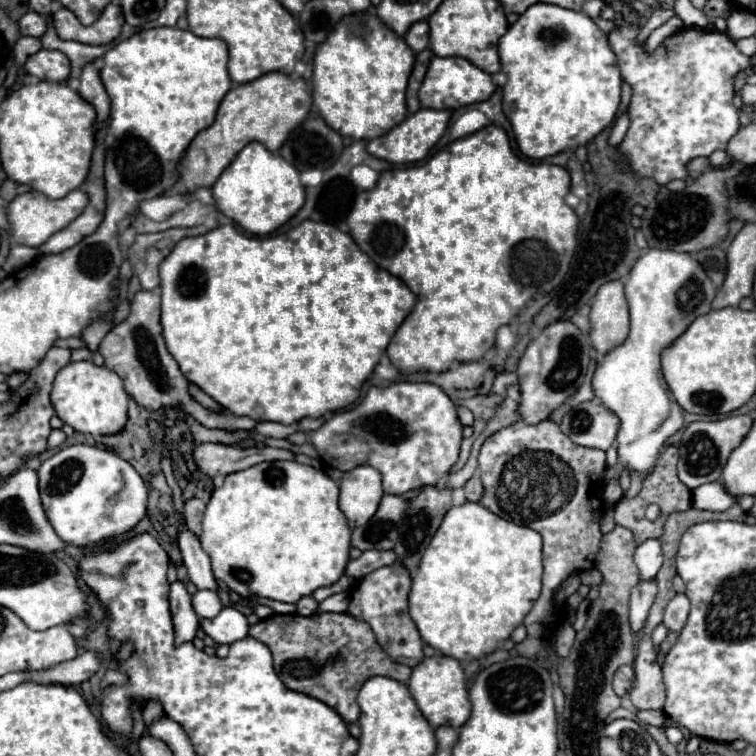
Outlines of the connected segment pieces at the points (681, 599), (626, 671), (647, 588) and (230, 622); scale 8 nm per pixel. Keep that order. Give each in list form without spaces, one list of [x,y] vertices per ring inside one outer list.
[[[676,595],[668,607],[666,607],[666,613],[664,613],[664,625],[670,629],[670,631],[676,631],[680,633],[682,627],[686,625],[686,619],[690,615],[690,601],[686,595]]]
[[[628,665],[620,667],[616,671],[616,675],[614,675],[614,691],[622,697],[622,695],[626,695],[630,691],[632,685],[634,685],[634,669],[628,667]]]
[[[648,581],[648,583],[638,583],[632,589],[630,595],[630,627],[634,633],[638,633],[646,619],[648,619],[648,611],[654,603],[656,597],[656,581]]]
[[[234,607],[222,609],[214,619],[200,619],[200,627],[216,643],[234,643],[248,635],[246,615]]]

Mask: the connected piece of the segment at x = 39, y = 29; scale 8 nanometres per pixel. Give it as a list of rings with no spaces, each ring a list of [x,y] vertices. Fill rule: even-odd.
[[[28,11],[22,19],[20,19],[20,31],[22,35],[30,35],[30,37],[42,37],[46,33],[46,21],[42,15],[38,15],[36,11]]]

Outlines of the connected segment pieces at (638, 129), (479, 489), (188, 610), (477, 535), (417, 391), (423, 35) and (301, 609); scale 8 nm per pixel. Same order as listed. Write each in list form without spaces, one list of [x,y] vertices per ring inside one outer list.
[[[636,23],[632,25],[622,25],[622,27],[616,27],[610,35],[608,35],[608,41],[610,41],[610,47],[612,51],[616,53],[618,57],[618,67],[620,67],[620,73],[622,73],[622,79],[632,87],[632,103],[630,103],[630,109],[628,109],[628,115],[630,115],[630,129],[624,137],[624,141],[620,143],[620,151],[622,155],[628,157],[630,161],[630,169],[634,171],[634,175],[638,177],[648,177],[648,179],[654,179],[658,185],[668,185],[670,181],[674,179],[686,179],[688,177],[688,163],[696,157],[708,157],[712,155],[714,151],[718,149],[726,149],[728,141],[738,133],[740,129],[740,121],[738,121],[738,109],[734,107],[734,77],[736,73],[740,73],[742,69],[748,67],[748,57],[742,55],[736,47],[736,43],[732,43],[724,33],[718,33],[718,31],[702,31],[702,29],[682,29],[680,33],[674,33],[670,35],[668,39],[664,39],[664,43],[654,51],[654,53],[646,53],[644,51],[644,43],[638,43],[636,37],[638,37],[638,31],[640,27]]]
[[[476,471],[472,475],[472,479],[464,485],[464,491],[466,491],[466,499],[468,501],[480,501],[482,495],[484,495],[484,487],[482,487],[482,481],[480,481],[480,473]]]
[[[184,583],[170,585],[170,611],[176,631],[176,643],[190,643],[198,631],[198,615],[190,603],[190,595]]]
[[[480,503],[452,507],[430,541],[410,589],[410,617],[422,639],[440,653],[458,661],[476,661],[490,655],[522,625],[542,587],[542,537],[530,527],[506,521]]]
[[[392,383],[388,387],[370,387],[360,405],[336,413],[318,431],[310,433],[310,441],[330,467],[350,471],[358,465],[372,465],[382,473],[384,493],[404,495],[418,487],[436,485],[452,469],[460,453],[462,423],[456,415],[456,405],[440,387],[432,383]]]
[[[420,21],[420,23],[414,23],[414,27],[410,27],[410,31],[404,35],[408,47],[412,51],[424,51],[426,45],[428,45],[428,23],[426,21]]]
[[[302,597],[302,599],[298,601],[298,613],[300,613],[300,615],[313,615],[317,607],[318,602],[314,597]]]

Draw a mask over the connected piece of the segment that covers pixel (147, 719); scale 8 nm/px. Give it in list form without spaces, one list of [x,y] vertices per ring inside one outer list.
[[[146,701],[146,705],[144,705],[144,723],[146,725],[150,725],[152,721],[156,721],[162,715],[164,715],[162,703],[158,703],[158,701]]]

